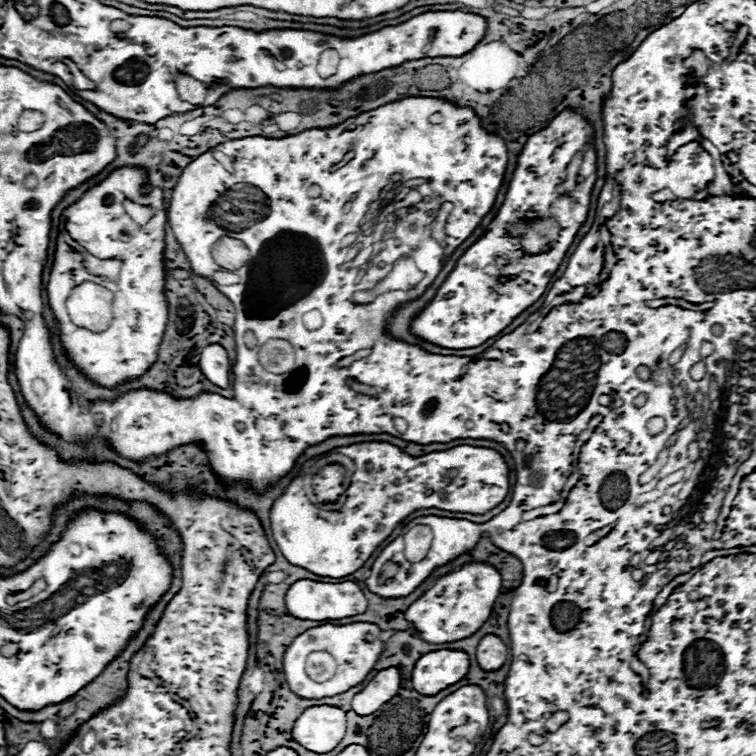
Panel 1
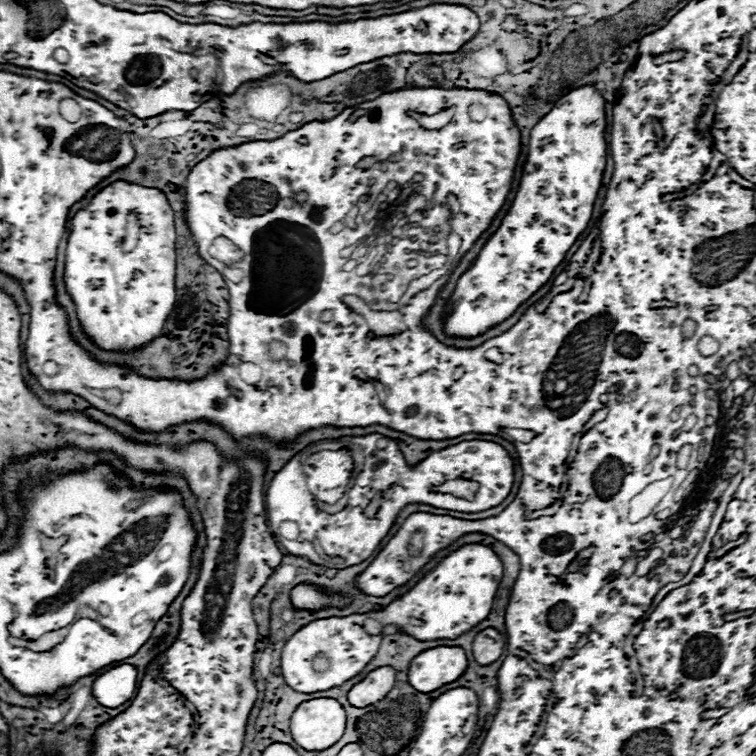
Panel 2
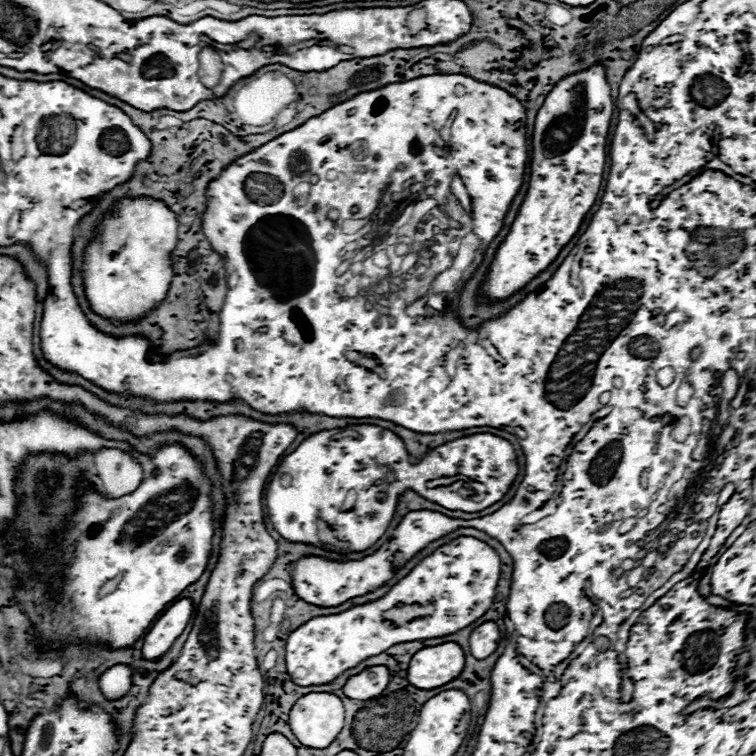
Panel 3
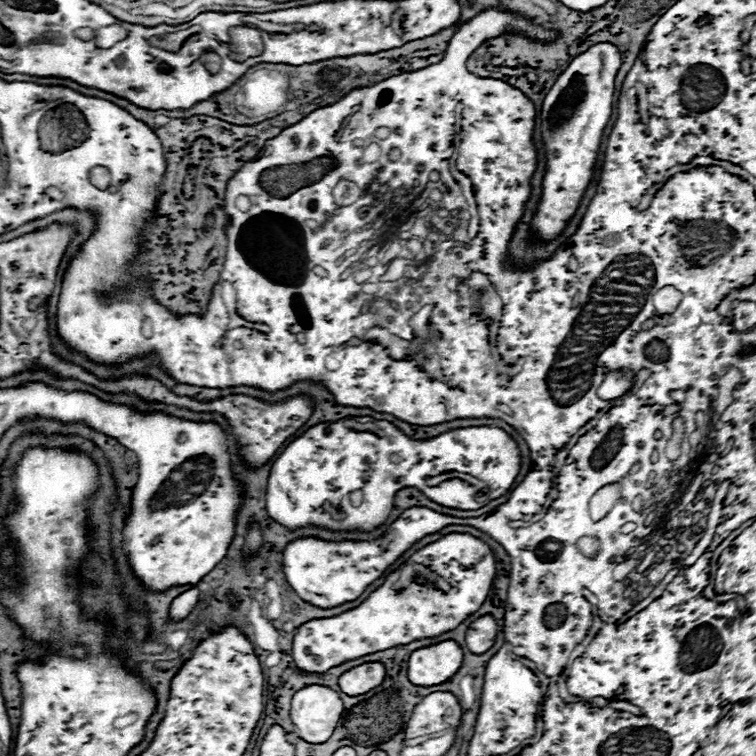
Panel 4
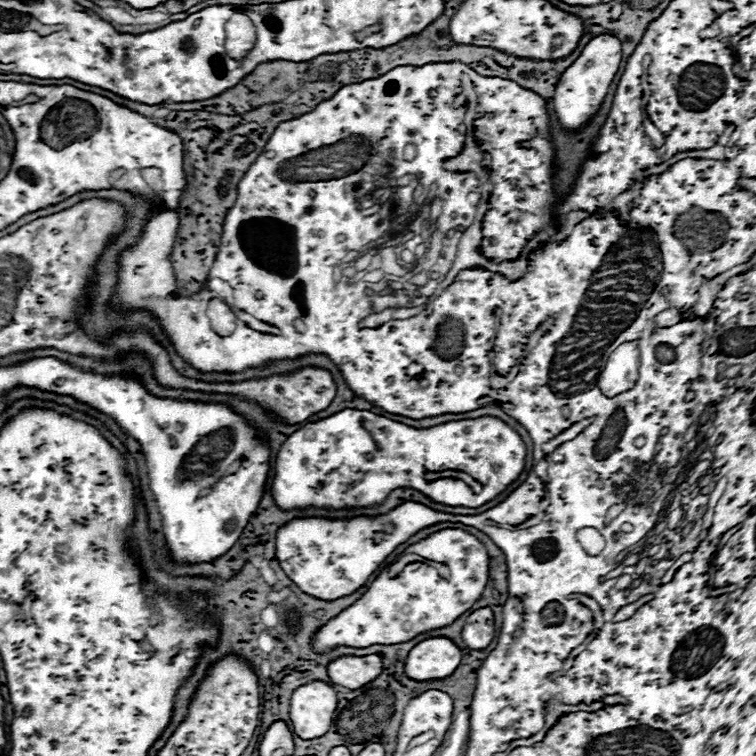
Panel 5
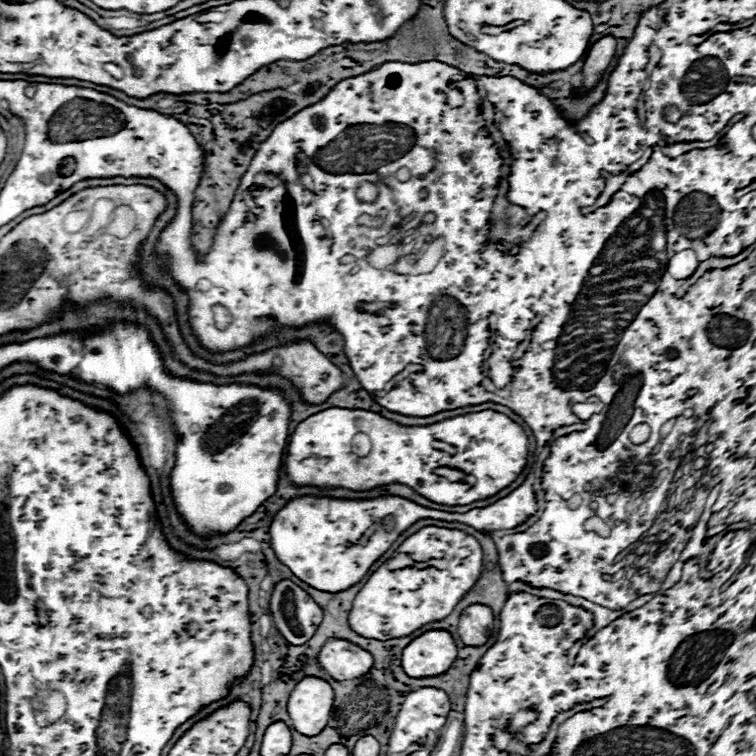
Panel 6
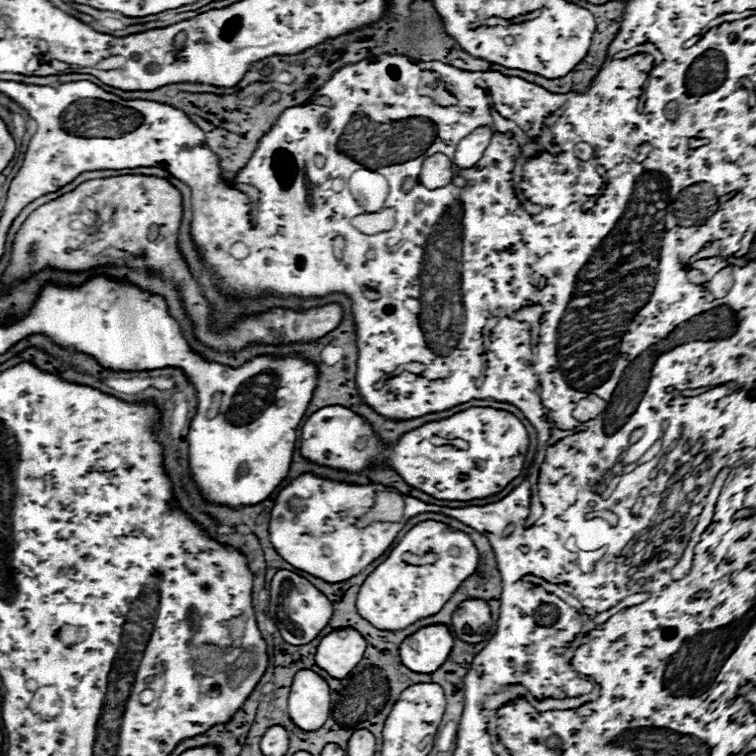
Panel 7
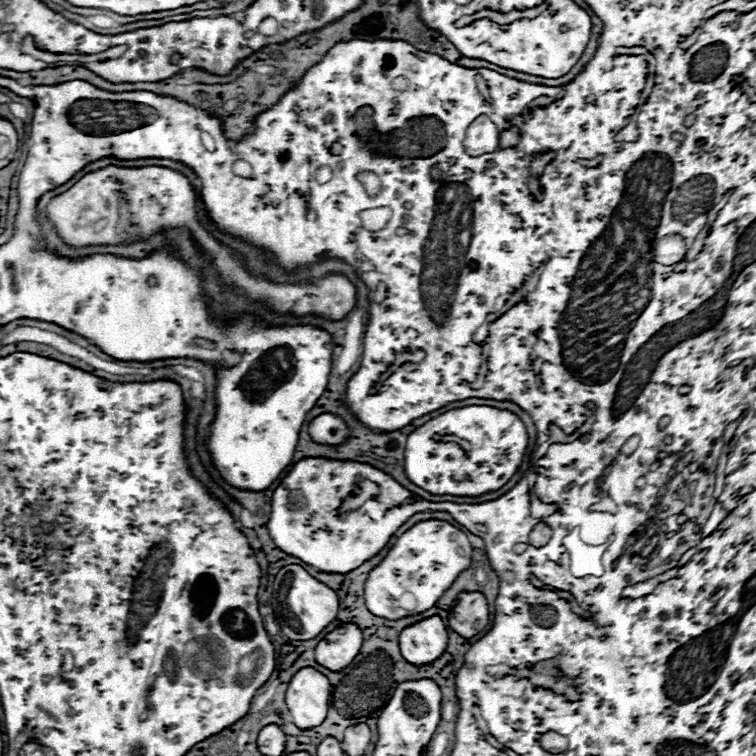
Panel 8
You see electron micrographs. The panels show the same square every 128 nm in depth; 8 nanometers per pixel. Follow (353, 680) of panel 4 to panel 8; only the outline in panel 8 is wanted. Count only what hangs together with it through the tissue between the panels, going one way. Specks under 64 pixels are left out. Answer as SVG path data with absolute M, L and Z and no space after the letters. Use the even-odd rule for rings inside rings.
M342 624L324 636L316 646L316 662L332 672L344 670L362 648L362 630L356 624Z

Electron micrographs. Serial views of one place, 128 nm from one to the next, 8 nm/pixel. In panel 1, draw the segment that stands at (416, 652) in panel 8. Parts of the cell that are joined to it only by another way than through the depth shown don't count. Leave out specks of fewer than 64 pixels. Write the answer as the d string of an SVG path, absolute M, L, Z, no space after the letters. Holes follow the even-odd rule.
M462 650L428 652L414 666L412 684L424 696L434 696L440 690L462 680L468 674L468 666L468 654Z

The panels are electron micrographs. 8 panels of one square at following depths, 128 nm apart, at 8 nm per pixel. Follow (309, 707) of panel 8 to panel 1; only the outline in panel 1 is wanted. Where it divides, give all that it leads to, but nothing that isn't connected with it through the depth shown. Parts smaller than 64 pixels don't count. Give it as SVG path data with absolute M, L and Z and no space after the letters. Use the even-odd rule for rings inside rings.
M336 706L306 708L294 722L292 736L306 750L326 754L334 750L346 732L346 716Z

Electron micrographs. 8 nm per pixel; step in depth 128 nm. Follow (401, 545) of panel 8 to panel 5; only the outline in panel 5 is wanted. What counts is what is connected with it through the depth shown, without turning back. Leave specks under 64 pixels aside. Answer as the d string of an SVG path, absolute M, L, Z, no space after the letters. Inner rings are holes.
M440 530L418 544L406 548L410 554L418 554L426 560L446 564L454 578L440 578L433 567L422 562L408 564L394 578L388 578L384 570L364 592L360 600L340 612L336 618L328 620L312 638L312 650L316 654L328 652L338 646L350 648L368 648L374 644L398 644L416 638L422 632L438 630L452 624L460 618L472 604L481 597L488 582L490 558L484 545L471 534L463 530ZM465 547L467 548L464 548ZM460 570L460 572L456 572ZM456 574L464 574L456 578ZM402 584L402 586L400 586Z

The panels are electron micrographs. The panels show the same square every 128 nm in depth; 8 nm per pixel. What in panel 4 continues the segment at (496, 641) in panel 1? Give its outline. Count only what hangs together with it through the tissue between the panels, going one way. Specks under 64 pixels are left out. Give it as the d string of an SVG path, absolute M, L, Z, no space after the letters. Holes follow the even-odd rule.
M482 616L476 622L470 624L470 630L466 632L466 646L472 654L484 654L492 648L496 640L496 622L492 616Z

